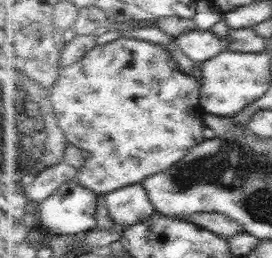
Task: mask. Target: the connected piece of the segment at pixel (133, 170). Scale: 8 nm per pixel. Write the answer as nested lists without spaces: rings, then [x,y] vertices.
[[[120,37],[118,40],[105,45],[98,45],[82,60],[64,67],[58,82],[51,92],[56,113],[59,115],[59,121],[62,123],[63,129],[67,131],[68,142],[87,150],[90,154],[86,165],[79,171],[78,181],[100,195],[107,195],[136,183],[143,183],[148,177],[170,170],[176,163],[186,158],[192,149],[207,140],[206,134],[204,134],[204,125],[207,124],[207,119],[205,118],[205,110],[200,104],[202,99],[201,83],[199,83],[196,76],[186,74],[184,70],[180,70],[177,63],[172,60],[172,54],[167,47],[148,42],[148,40]]]

